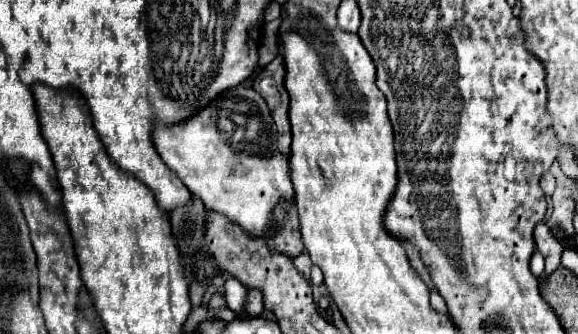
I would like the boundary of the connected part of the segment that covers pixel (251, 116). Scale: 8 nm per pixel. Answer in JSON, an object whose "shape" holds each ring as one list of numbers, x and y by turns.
{"shape":[[251,87,225,89,195,117,177,125,155,125,153,145,165,165,177,173,185,187,197,195,207,209,237,221,251,235,265,237,273,207,279,199,293,199,289,159,271,141,277,127,265,99]]}

